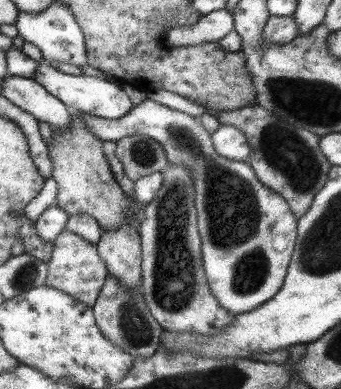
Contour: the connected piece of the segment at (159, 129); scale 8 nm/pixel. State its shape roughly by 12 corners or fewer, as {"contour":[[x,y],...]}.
{"contour":[[144,99],[98,139],[143,135],[191,177],[204,275],[234,315],[279,291],[297,219],[198,117]]}

